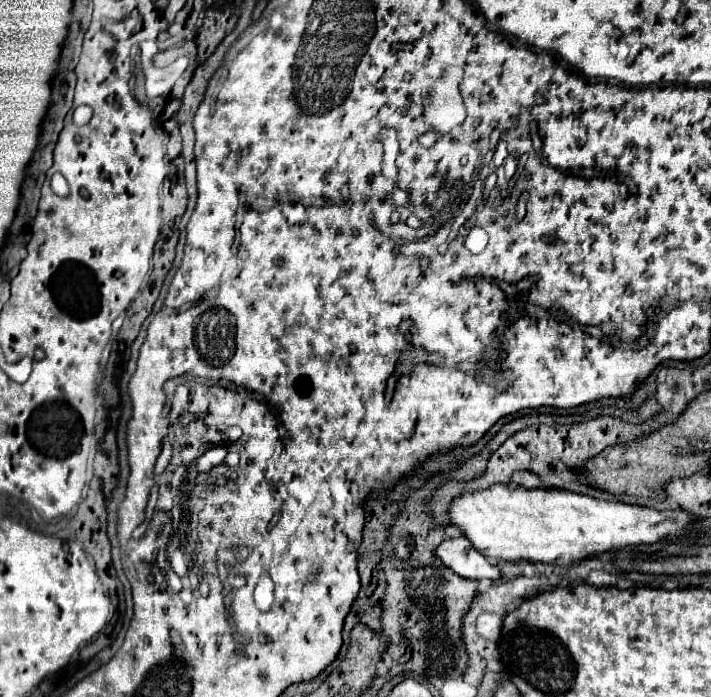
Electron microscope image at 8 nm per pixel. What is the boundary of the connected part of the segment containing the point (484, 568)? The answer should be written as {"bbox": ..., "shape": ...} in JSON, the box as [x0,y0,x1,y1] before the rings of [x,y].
{"bbox":[436,538,502,580],"shape":[[[454,538],[444,540],[436,548],[436,556],[456,574],[470,578],[470,580],[498,580],[502,578],[502,572],[496,564],[492,564],[488,558],[484,558],[478,550],[472,550],[468,546],[466,538]]]}

